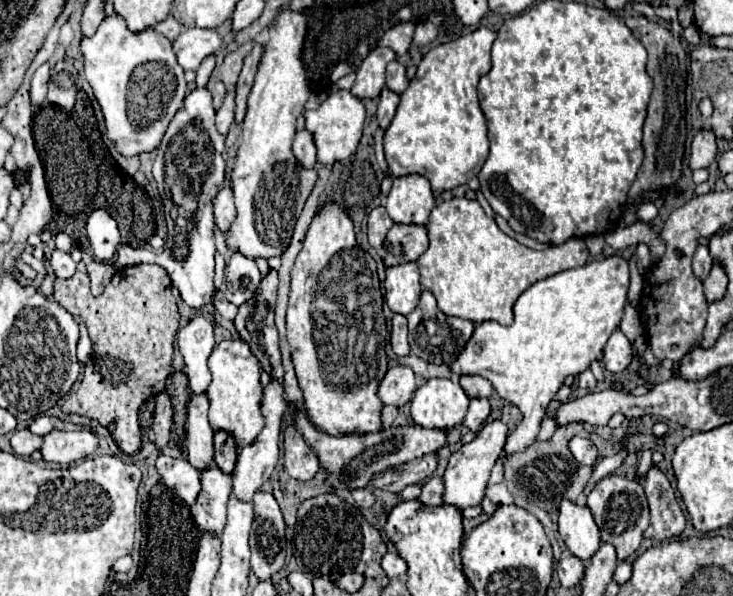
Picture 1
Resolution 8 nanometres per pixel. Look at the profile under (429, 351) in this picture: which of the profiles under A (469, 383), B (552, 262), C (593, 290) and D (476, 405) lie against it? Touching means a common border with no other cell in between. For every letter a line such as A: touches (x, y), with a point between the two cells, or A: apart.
A: apart
B: touches (444, 312)
C: touches (464, 347)
D: apart

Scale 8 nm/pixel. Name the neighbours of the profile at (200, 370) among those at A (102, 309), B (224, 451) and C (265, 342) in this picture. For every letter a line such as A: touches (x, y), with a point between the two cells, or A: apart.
A: touches (176, 334)
B: apart
C: apart

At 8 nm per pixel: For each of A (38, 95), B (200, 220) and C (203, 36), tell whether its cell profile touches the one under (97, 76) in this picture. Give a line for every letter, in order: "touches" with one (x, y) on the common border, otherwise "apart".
A: apart
B: touches (172, 118)
C: touches (176, 57)

